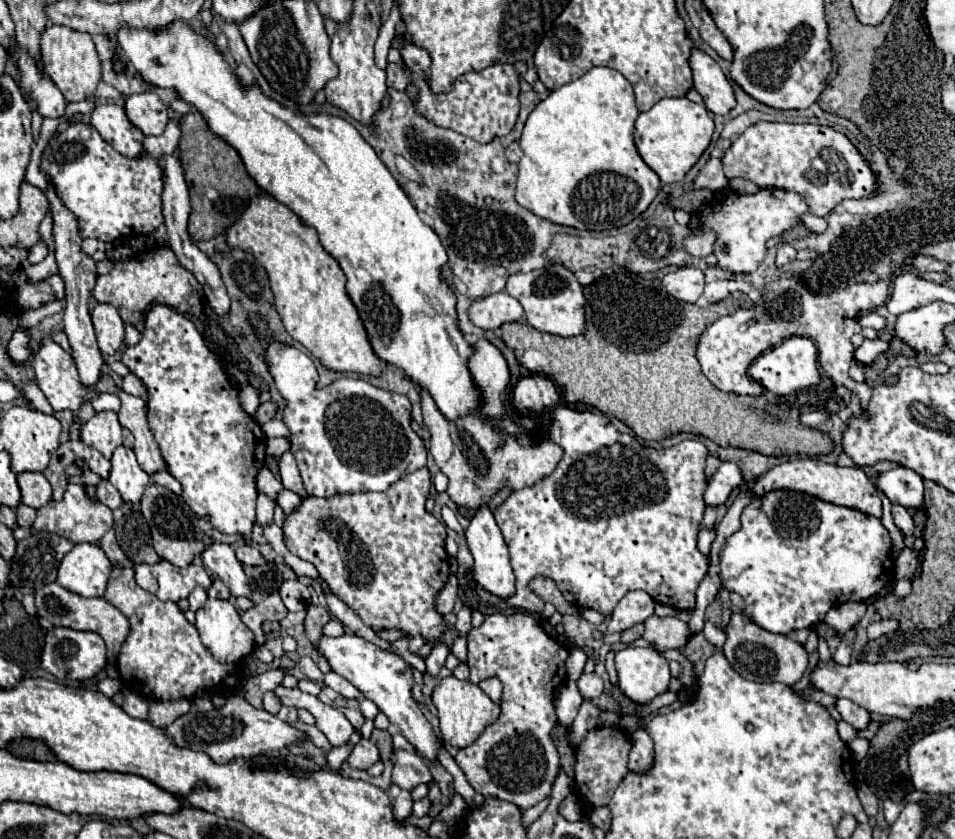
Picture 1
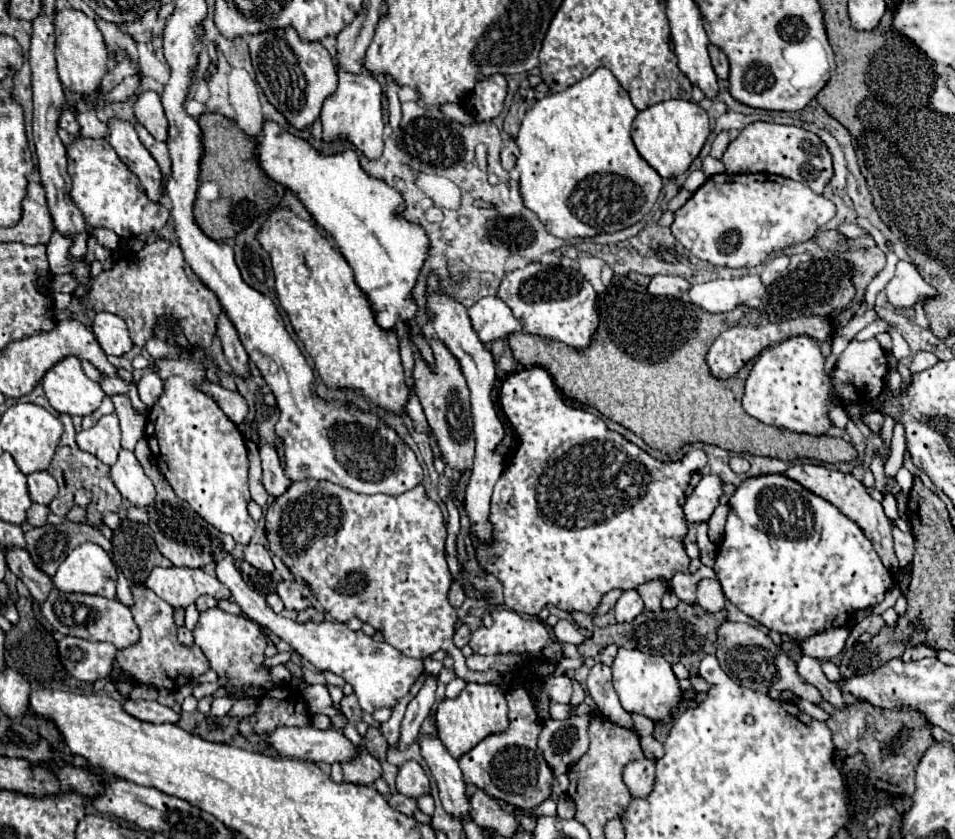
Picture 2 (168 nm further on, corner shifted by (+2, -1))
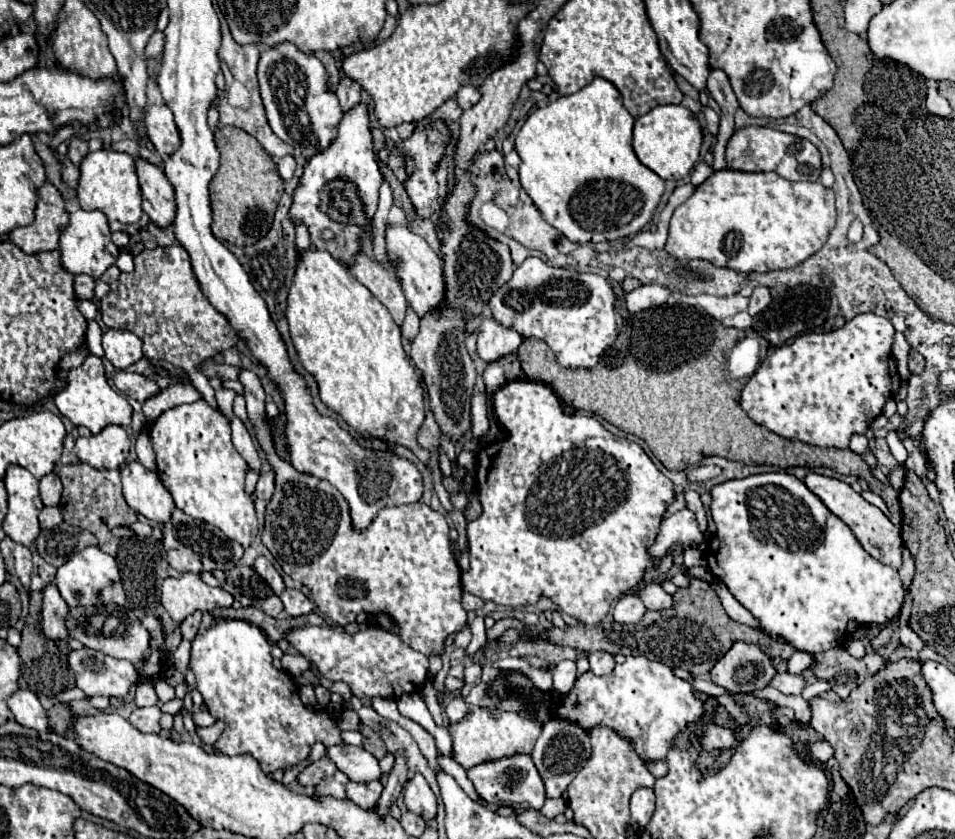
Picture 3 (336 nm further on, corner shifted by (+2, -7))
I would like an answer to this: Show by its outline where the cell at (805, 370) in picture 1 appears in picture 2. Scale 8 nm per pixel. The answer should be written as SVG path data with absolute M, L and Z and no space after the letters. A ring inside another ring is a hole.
M804 334L766 348L758 356L746 378L746 390L742 396L744 410L752 418L770 426L798 434L822 436L832 428L832 422L828 418L830 402L844 402L844 406L848 406L864 400L874 400L884 388L888 360L884 348L878 344L876 338L864 342L852 340L840 354L836 366L832 368L832 374L826 372L824 362L826 358L820 352L820 344Z

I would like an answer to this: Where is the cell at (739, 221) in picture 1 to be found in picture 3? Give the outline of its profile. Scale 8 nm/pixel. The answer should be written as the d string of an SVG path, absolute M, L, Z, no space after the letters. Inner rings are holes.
M718 170L696 192L680 204L670 220L666 250L676 258L700 258L714 266L730 268L734 272L770 272L782 268L794 268L808 256L816 254L828 240L830 230L836 222L834 192L824 188L820 182L790 182L774 172L738 172Z

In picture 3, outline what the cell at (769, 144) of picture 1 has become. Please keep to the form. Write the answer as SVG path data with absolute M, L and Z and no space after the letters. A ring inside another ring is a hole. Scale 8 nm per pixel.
M748 126L734 132L726 146L726 168L742 172L776 172L786 180L808 180L816 182L822 172L822 158L818 148L798 136L784 134L772 128Z

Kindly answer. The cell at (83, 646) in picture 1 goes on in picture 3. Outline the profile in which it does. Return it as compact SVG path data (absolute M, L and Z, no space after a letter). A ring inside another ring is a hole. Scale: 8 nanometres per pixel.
M72 650L68 664L76 676L76 686L88 696L104 694L122 698L128 694L130 686L138 682L132 662L106 656L100 650Z

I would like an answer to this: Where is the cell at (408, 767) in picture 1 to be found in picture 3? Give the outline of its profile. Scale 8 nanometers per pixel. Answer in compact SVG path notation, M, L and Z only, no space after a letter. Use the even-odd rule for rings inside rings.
M414 774L404 786L404 804L410 812L420 814L426 820L432 820L436 816L436 796L426 784L422 774Z

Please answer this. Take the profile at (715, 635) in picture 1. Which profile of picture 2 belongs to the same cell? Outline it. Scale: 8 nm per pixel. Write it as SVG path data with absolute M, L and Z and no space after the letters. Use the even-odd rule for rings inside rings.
M700 580L698 586L696 586L696 600L698 604L708 610L708 612L718 612L724 608L724 602L726 602L726 596L722 592L722 586L718 580Z

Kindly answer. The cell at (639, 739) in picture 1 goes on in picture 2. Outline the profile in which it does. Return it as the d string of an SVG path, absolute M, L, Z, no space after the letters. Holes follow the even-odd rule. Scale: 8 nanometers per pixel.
M646 758L630 762L624 770L624 784L634 798L648 796L654 788L654 762Z

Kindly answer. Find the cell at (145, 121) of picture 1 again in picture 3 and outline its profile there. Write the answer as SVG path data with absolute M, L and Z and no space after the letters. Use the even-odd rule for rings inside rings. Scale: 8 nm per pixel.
M152 104L146 108L146 118L144 118L148 138L152 140L154 148L160 154L172 154L178 148L178 128L174 124L174 116L166 104Z

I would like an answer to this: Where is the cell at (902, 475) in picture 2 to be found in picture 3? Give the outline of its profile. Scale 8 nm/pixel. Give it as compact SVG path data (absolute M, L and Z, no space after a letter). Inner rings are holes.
M888 432L886 440L888 440L888 446L890 446L890 452L892 452L892 456L896 458L896 462L898 462L900 466L904 466L906 458L908 458L908 452L904 450L902 442L898 440L898 434L896 434L896 432Z

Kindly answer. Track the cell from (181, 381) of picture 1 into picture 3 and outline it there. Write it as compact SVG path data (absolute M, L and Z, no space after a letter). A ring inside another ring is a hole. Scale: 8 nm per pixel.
M204 400L182 404L182 408L170 408L156 418L150 440L156 452L158 476L172 494L176 508L220 528L230 540L248 548L258 536L258 522L254 502L244 492L248 464L232 444L228 418Z

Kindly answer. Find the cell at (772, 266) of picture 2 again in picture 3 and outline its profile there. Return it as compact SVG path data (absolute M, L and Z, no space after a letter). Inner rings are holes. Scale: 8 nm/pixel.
M758 286L758 288L754 288L754 292L750 296L750 310L748 312L754 316L754 314L762 312L768 304L770 304L770 288Z

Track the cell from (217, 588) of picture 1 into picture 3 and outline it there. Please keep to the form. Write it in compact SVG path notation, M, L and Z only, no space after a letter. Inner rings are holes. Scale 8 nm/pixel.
M194 612L190 614L182 624L180 624L180 630L182 630L182 636L192 640L200 628L200 620L202 620L202 612Z

